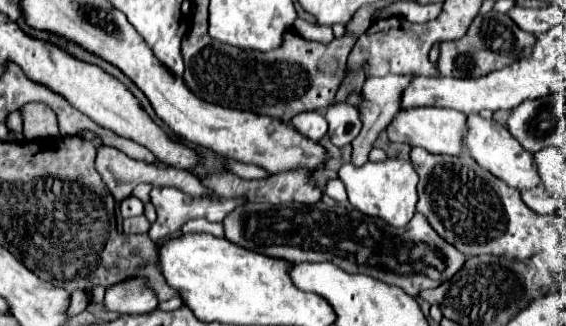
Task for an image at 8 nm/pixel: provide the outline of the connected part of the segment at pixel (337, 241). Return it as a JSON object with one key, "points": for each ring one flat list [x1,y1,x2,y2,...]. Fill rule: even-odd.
{"points":[[243,203,223,219,225,237,245,249,293,261,331,261,347,273,363,273,387,285,397,285,409,295,449,281,465,263,465,255,441,239,421,213,411,223,395,229,377,217,363,215,347,203]]}

